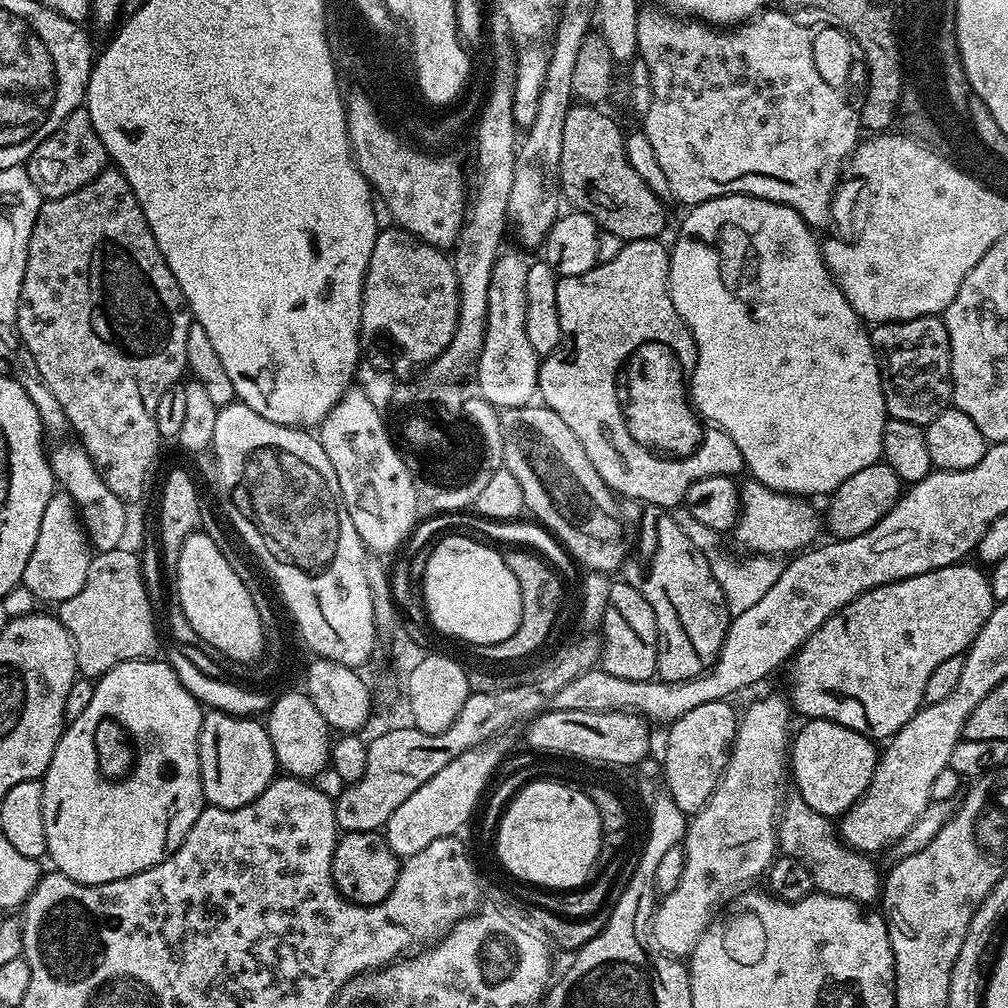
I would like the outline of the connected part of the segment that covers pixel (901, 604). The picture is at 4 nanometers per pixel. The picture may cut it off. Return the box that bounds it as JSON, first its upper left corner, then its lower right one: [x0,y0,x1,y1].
[790,562,994,742]

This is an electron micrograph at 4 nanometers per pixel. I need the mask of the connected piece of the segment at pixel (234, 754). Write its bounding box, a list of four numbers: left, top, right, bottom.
[200,711,278,808]

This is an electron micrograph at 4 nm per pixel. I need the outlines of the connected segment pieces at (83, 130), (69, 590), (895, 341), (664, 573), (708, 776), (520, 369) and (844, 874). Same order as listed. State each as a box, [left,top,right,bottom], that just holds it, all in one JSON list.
[[26,106,108,200],[23,490,93,602],[871,316,952,426],[622,506,730,684],[664,700,738,814],[474,251,541,410],[776,794,882,906]]

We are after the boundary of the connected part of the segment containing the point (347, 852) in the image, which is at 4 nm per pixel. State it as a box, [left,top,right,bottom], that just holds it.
[332,831,401,904]

